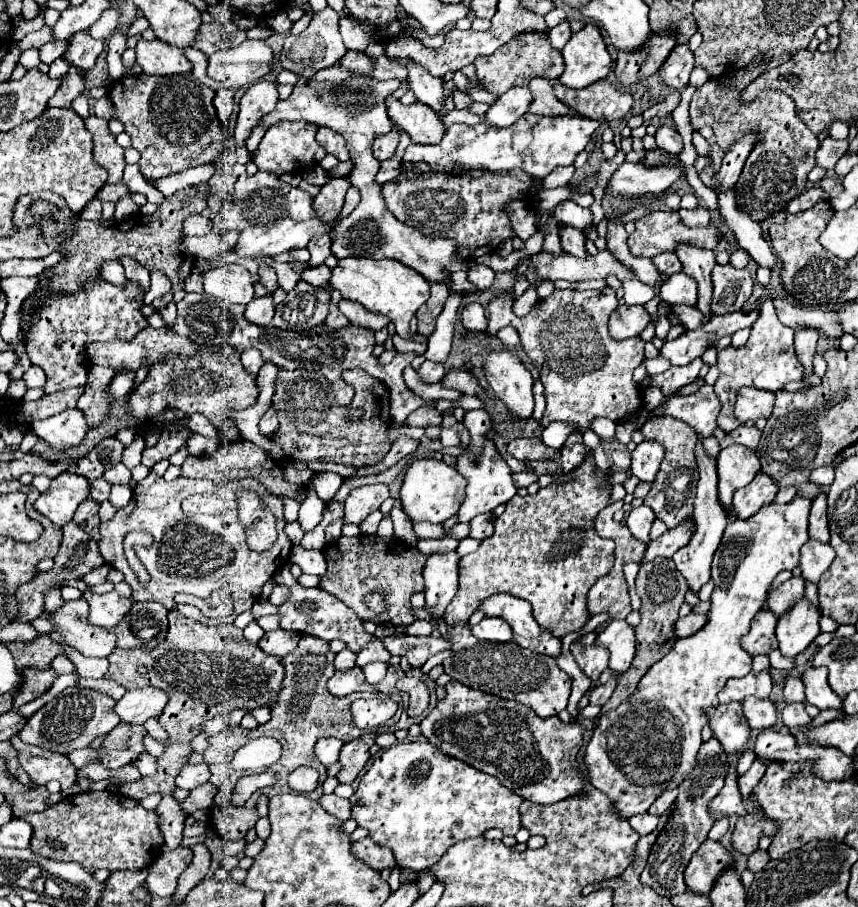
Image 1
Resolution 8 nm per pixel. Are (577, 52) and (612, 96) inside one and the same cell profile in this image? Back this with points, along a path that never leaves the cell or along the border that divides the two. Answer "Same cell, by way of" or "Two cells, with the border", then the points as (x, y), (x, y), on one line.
Two cells, with the border (558, 81), (572, 90), (583, 90), (607, 78)

